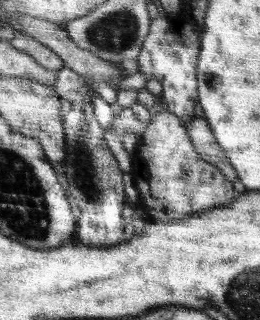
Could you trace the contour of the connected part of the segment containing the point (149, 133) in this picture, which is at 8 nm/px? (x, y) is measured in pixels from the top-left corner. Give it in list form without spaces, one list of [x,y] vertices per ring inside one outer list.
[[[165,106],[153,111],[151,122],[141,133],[136,149],[136,169],[132,171],[134,189],[138,192],[138,205],[144,212],[144,217],[152,221],[172,221],[172,219],[188,219],[196,213],[202,213],[222,205],[230,205],[235,201],[233,183],[210,162],[204,161],[196,153],[195,145],[185,130],[183,123],[174,113],[170,113]]]

